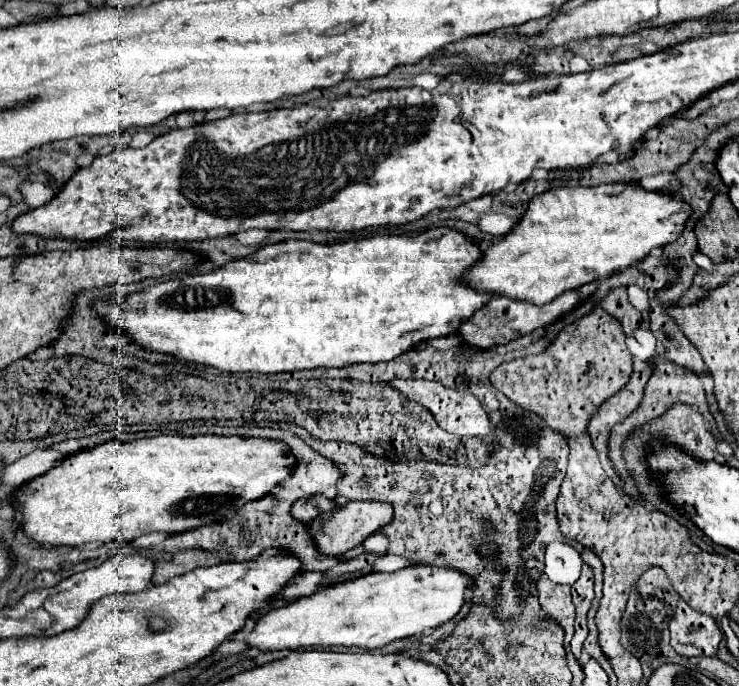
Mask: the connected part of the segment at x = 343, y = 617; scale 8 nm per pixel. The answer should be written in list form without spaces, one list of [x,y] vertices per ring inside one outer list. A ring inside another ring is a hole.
[[[409,566],[397,572],[371,572],[355,580],[335,584],[327,590],[319,590],[311,596],[299,598],[283,608],[271,610],[263,616],[251,634],[233,634],[233,638],[259,650],[305,650],[305,648],[383,648],[385,644],[401,638],[409,638],[425,632],[425,628],[439,628],[459,614],[465,604],[465,592],[475,584],[475,578],[467,576],[455,566]]]

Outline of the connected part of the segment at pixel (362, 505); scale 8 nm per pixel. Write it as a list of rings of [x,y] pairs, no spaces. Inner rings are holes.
[[[355,500],[355,502],[347,502],[345,506],[339,506],[331,512],[319,514],[319,518],[315,518],[309,524],[309,532],[313,536],[313,540],[317,542],[317,548],[323,554],[345,554],[347,550],[359,546],[367,536],[371,536],[373,532],[377,532],[379,528],[383,528],[385,524],[389,524],[393,520],[393,506],[389,506],[389,502],[371,502],[371,500]]]

